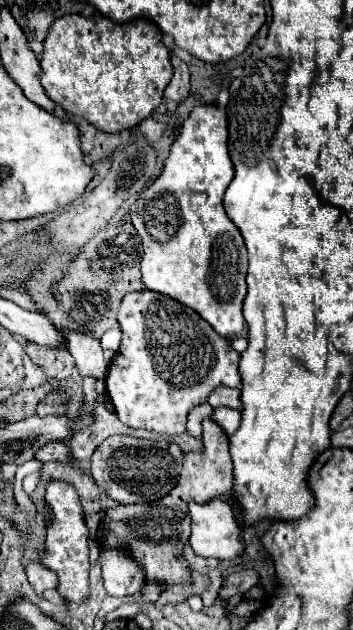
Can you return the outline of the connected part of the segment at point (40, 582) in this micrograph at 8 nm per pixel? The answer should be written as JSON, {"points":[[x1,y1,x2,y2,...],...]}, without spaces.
{"points":[[30,561,28,563,26,575,28,575,28,581,34,587,34,591,36,591,38,597,42,597,42,593,46,589,56,589,56,585,58,585,56,573,50,571,48,567,44,567,42,563,36,563,36,561]]}

